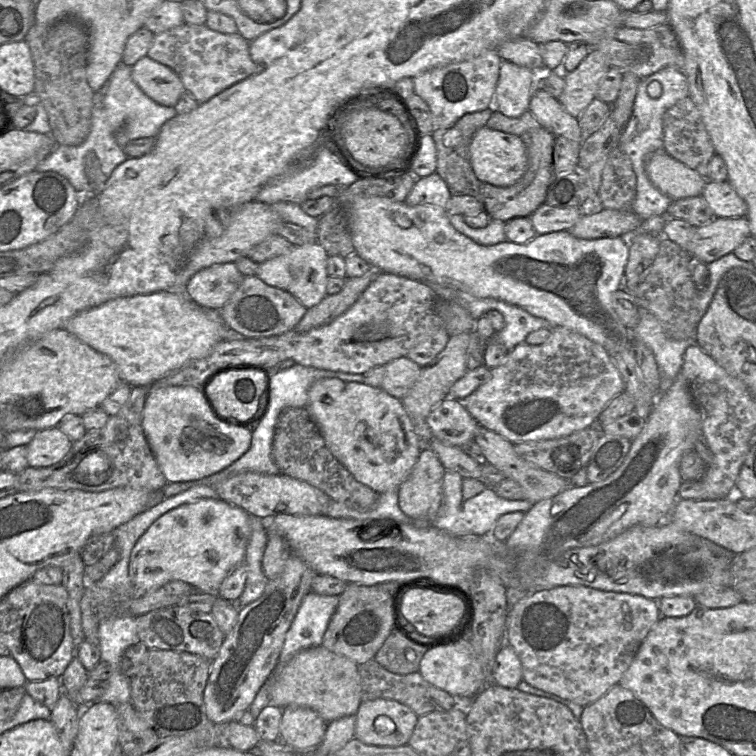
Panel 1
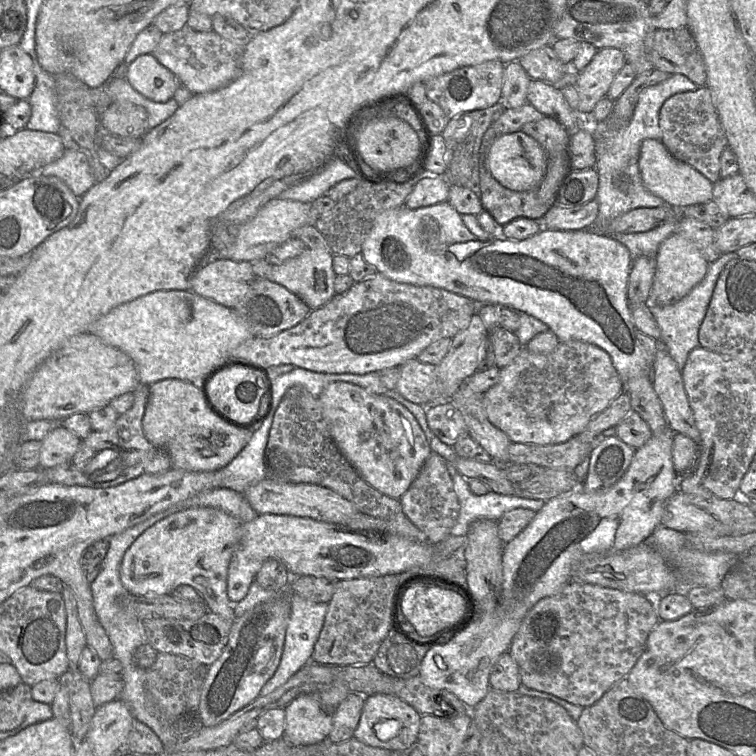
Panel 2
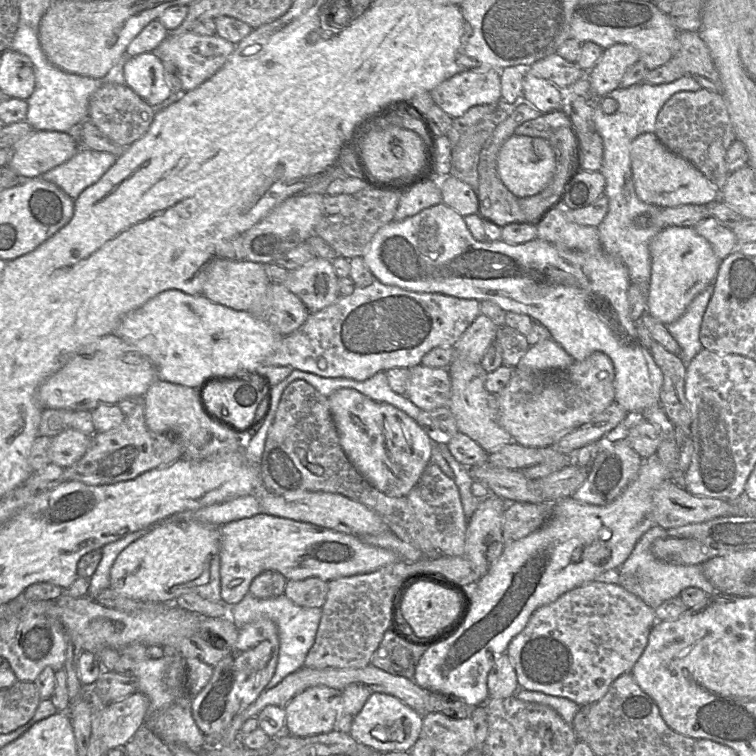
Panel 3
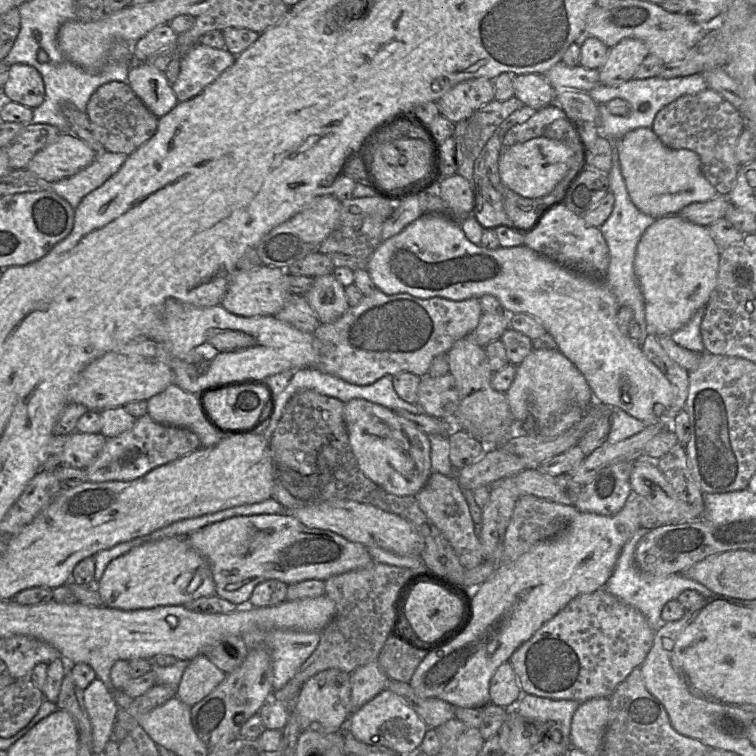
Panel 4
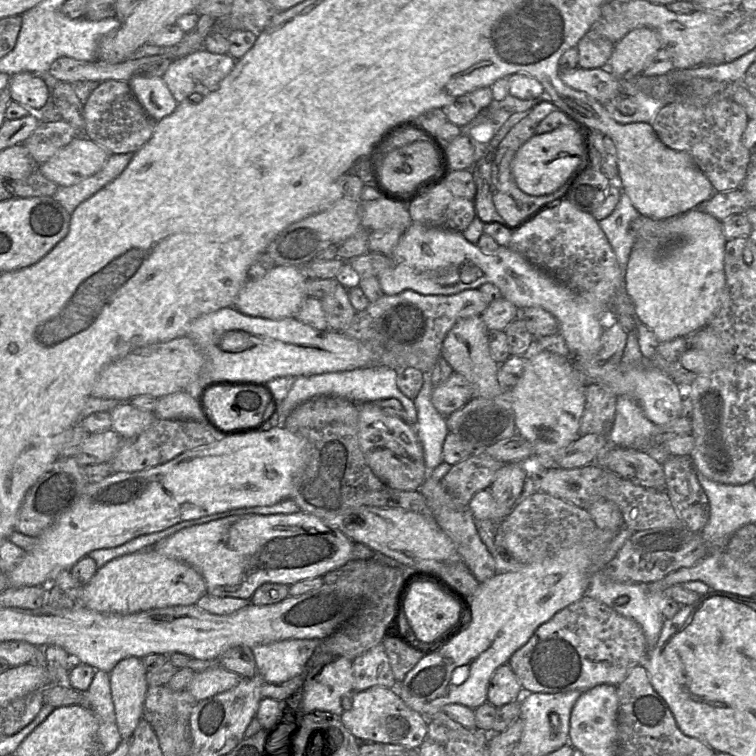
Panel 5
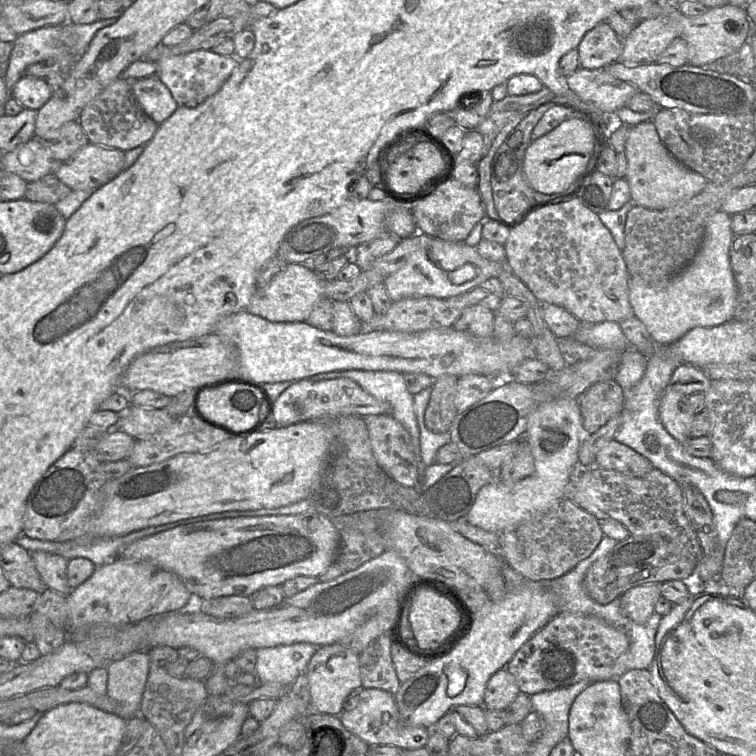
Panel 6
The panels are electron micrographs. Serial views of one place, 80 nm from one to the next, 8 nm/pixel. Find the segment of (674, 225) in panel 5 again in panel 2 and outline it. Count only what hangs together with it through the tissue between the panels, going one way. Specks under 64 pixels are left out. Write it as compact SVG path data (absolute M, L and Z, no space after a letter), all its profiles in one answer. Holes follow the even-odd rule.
M675 232L672 233L658 248L651 302L655 305L667 306L680 301L704 279L708 265L708 261L691 240Z

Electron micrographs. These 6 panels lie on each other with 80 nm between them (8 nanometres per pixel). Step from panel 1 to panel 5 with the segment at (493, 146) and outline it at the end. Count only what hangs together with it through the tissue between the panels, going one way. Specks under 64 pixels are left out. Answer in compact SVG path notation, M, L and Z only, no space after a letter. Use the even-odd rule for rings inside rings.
M574 125L557 129L528 139L516 152L511 170L518 188L531 196L552 194L572 181L580 171L583 158L582 139Z

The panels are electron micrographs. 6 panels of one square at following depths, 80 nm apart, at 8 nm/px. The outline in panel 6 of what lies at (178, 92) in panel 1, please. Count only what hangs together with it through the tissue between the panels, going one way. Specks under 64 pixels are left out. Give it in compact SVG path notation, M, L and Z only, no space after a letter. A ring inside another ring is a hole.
M158 77L133 80L131 88L140 108L158 125L178 107L171 92Z

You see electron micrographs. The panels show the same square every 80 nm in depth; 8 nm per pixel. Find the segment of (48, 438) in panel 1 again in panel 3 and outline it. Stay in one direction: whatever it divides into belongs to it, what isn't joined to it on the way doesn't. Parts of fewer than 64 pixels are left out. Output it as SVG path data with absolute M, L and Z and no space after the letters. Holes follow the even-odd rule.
M68 428L54 436L49 449L52 464L68 467L76 463L88 450L91 437L74 429Z

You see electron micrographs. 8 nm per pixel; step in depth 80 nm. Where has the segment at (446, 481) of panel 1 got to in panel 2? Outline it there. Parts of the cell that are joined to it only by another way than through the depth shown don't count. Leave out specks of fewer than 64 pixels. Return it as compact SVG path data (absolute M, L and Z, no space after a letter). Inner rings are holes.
M459 472L452 476L453 486L459 501L459 514L455 525L451 529L451 535L466 537L470 526L480 519L488 519L498 521L502 515L516 508L531 509L534 512L539 511L545 504L541 499L521 498L515 495L502 495L489 491L484 495L475 495L470 491L468 481L474 478L465 478Z

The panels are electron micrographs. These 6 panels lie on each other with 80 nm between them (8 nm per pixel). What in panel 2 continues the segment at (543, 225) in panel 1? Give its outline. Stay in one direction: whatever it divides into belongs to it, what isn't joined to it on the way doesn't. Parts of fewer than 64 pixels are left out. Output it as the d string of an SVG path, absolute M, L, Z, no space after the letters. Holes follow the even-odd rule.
M596 200L573 208L553 205L539 222L549 230L584 230L595 225L598 214L599 204Z

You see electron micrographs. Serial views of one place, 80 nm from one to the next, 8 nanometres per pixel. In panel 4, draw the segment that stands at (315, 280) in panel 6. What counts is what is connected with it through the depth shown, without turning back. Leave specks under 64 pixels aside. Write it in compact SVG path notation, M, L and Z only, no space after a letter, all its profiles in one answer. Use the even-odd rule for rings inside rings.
M261 265L250 271L236 269L220 303L227 311L244 316L275 316L289 300L292 293L286 287L285 269Z

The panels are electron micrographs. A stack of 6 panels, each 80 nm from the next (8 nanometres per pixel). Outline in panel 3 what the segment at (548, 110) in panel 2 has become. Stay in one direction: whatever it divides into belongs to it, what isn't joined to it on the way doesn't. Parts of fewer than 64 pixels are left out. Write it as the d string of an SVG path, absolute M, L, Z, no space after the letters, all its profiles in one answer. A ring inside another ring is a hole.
M524 70L522 100L538 109L542 114L563 110L565 93L551 82Z

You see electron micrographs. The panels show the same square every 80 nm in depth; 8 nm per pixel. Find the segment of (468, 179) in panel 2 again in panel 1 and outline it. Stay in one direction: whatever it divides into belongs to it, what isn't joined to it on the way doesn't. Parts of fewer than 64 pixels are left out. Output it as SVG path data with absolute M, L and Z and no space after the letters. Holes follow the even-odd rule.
M494 106L463 115L452 125L440 128L432 132L437 151L437 174L447 184L452 195L469 195L484 203L484 196L481 193L481 181L477 179L470 162L470 143L475 133L486 126L494 111Z

